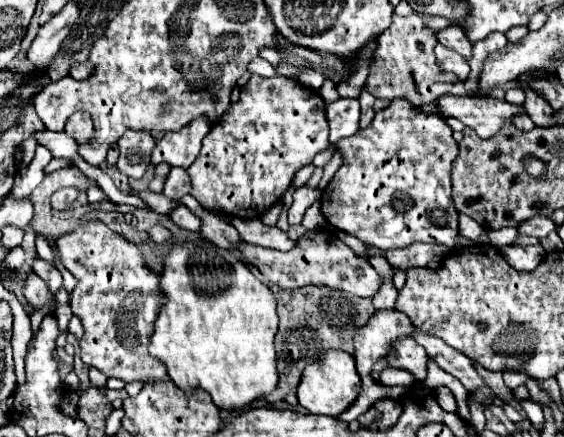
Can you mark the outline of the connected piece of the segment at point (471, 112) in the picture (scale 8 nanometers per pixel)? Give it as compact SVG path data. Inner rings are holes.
M490 95L480 97L440 97L440 115L458 117L464 125L472 127L482 139L494 137L504 123L512 123L518 113L524 113L524 105L512 105L504 99Z

